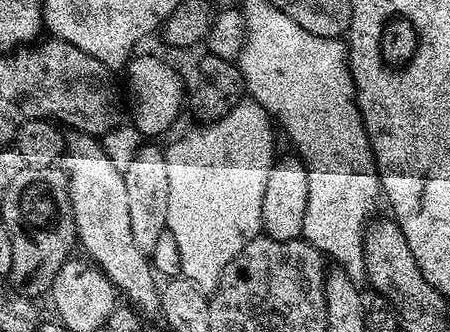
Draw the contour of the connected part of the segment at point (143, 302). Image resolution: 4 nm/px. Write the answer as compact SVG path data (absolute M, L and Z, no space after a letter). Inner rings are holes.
M72 133L65 142L61 169L67 173L69 200L73 220L79 233L77 242L88 259L102 270L128 303L144 315L159 310L160 287L155 286L157 274L152 259L137 248L129 228L129 203L125 193L123 171L113 164L102 145L92 135Z

